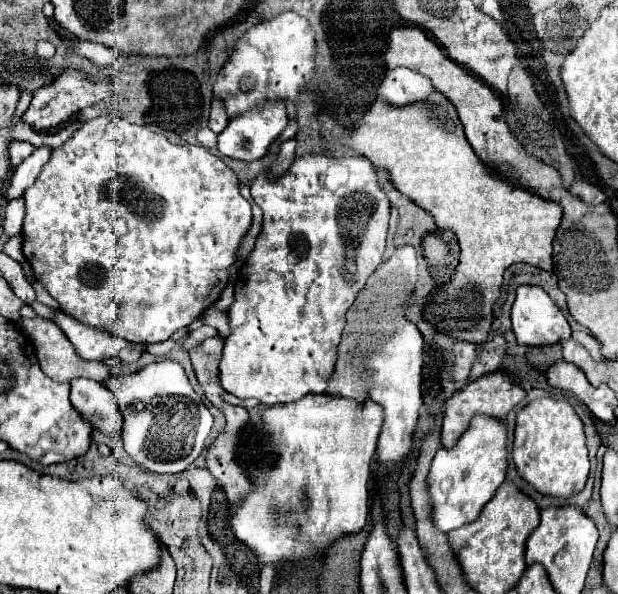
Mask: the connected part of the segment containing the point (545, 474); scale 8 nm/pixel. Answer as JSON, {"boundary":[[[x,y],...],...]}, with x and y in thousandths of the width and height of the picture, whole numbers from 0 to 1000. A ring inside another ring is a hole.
{"boundary":[[[871,670],[835,697],[828,774],[838,801],[880,835],[922,838],[945,822],[955,795],[945,721],[916,670]]]}

